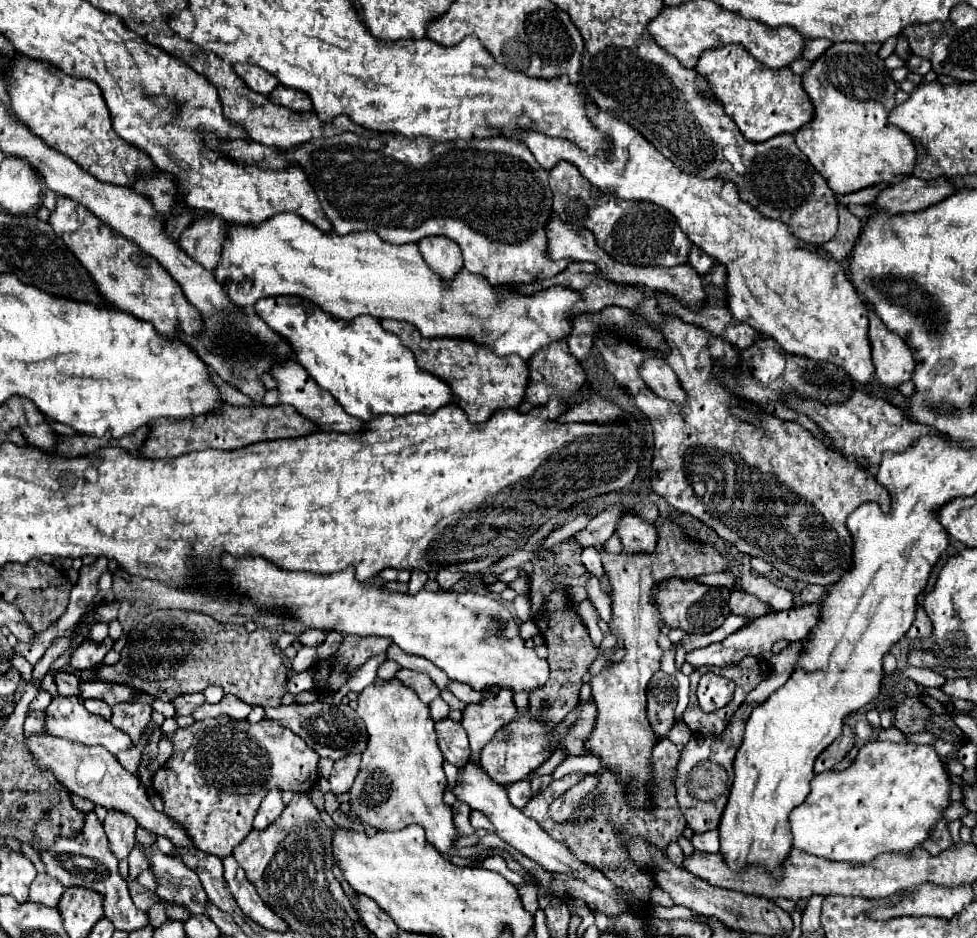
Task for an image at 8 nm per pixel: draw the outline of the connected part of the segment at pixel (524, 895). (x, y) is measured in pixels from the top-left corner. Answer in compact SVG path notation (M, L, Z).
M525 883L523 887L517 887L517 889L519 889L519 893L521 893L521 901L523 901L525 909L531 909L531 913L535 913L535 911L539 909L539 905L537 905L537 895L539 895L539 891L537 891L535 887L531 887L529 883Z

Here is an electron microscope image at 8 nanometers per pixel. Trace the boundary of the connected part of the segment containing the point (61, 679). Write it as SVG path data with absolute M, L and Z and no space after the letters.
M57 673L55 675L55 683L57 683L57 689L59 689L59 695L83 699L81 691L79 691L81 679L77 675L73 675L73 673Z

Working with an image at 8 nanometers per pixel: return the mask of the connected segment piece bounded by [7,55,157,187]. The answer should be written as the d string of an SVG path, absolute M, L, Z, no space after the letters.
M19 55L19 61L15 61L7 73L7 87L15 117L49 147L73 159L95 179L133 187L139 177L145 179L157 171L155 163L143 151L117 137L101 89L93 81L73 79L45 61Z

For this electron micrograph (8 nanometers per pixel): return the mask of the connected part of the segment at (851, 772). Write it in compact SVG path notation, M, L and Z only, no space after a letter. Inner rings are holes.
M869 741L847 769L813 777L805 803L791 813L793 847L815 857L853 863L869 863L883 853L911 857L929 839L951 801L949 771L933 747Z

